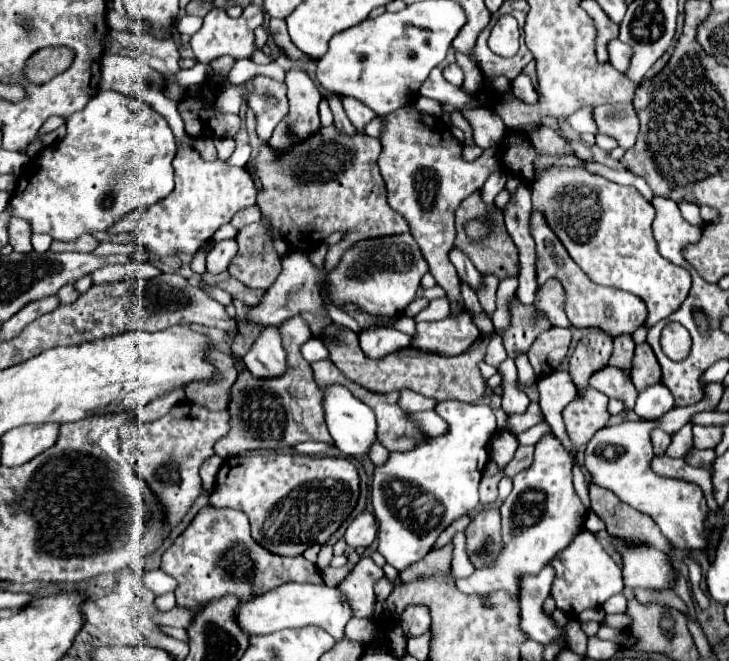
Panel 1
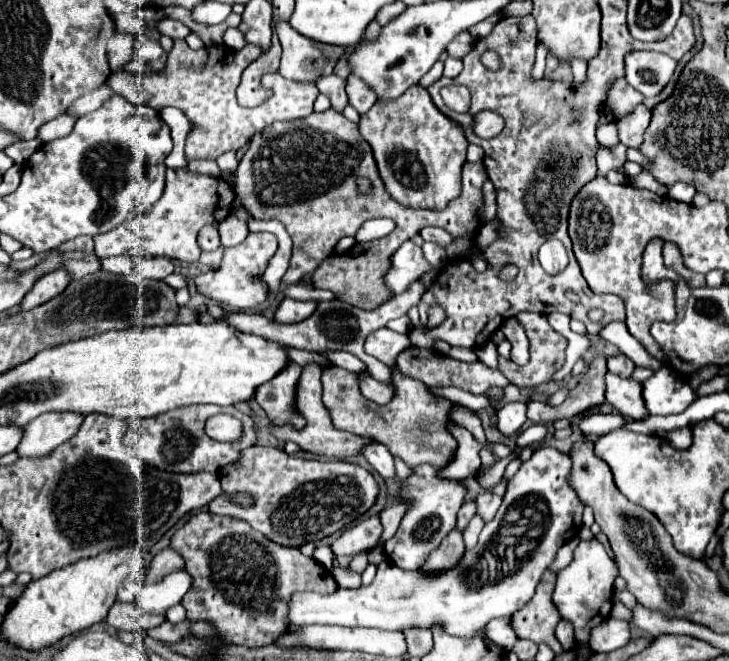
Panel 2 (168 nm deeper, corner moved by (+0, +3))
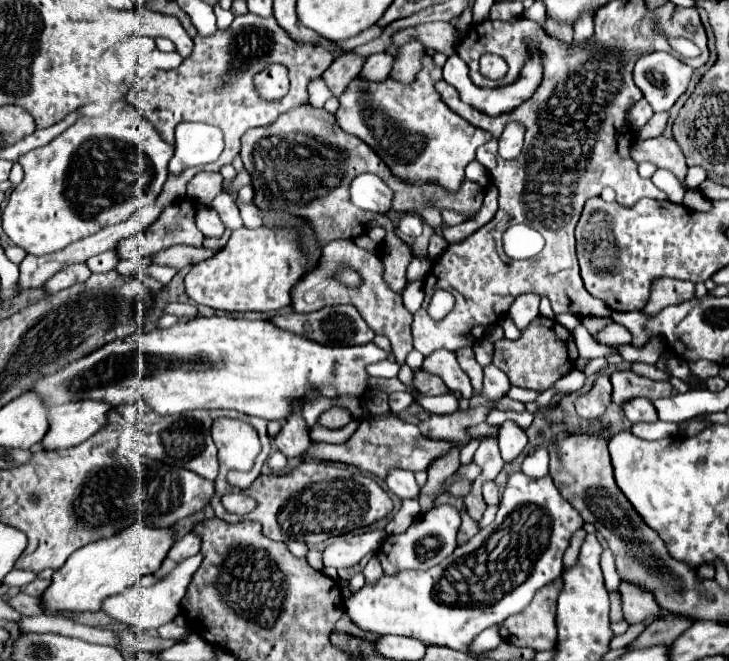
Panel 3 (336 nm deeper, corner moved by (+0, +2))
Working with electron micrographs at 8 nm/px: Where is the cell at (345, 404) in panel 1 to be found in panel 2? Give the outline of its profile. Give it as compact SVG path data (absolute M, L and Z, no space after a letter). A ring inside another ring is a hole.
M372 442L364 450L364 458L372 464L372 468L382 476L382 478L396 478L396 468L394 468L394 456L382 446L380 442Z

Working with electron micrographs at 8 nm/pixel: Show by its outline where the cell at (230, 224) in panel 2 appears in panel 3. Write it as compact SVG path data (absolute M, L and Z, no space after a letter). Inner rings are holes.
M220 193L214 201L212 201L212 207L218 211L222 223L226 229L230 231L236 231L242 227L242 219L240 219L240 211L234 203L234 199L228 195L228 193Z

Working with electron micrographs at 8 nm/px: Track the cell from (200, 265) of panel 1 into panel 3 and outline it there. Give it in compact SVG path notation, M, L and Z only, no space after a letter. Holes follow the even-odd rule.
M202 207L196 215L196 225L204 233L204 237L220 237L224 233L222 221L212 207Z

